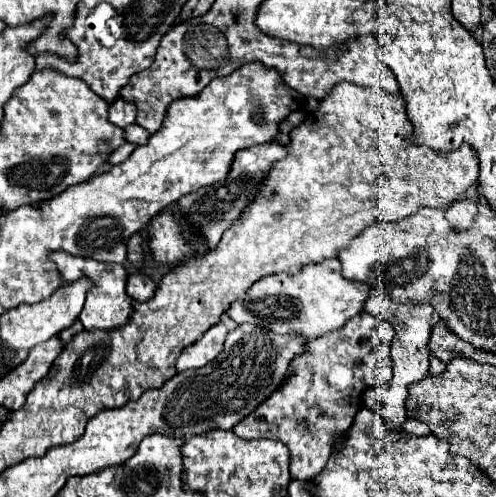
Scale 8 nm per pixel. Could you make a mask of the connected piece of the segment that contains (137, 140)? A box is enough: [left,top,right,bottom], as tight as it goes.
[125,123,151,145]

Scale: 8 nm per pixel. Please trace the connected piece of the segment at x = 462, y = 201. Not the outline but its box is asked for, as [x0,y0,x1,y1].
[445,197,477,231]

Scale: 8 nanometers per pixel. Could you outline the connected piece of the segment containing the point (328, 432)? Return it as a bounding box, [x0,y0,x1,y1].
[233,313,391,481]

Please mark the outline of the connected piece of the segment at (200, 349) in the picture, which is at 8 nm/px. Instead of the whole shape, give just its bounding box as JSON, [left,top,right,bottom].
[175,323,227,373]

